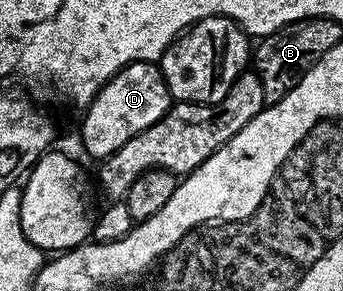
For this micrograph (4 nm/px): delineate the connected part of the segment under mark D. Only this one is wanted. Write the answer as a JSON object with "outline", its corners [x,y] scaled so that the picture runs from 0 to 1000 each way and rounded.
{"outline":[[[385,213],[347,241],[242,381],[233,488],[248,522],[277,550],[315,543],[335,515],[356,509],[367,481],[402,467],[402,454],[458,419],[493,361],[496,326],[464,223],[449,213]]]}

